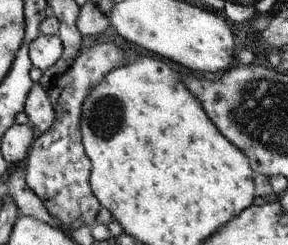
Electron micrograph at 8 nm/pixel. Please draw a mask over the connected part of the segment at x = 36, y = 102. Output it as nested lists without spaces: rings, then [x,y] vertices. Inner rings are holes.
[[[35,82],[25,103],[24,111],[29,117],[29,126],[36,132],[42,134],[49,132],[54,125],[56,116],[48,101],[46,90],[39,82]]]

